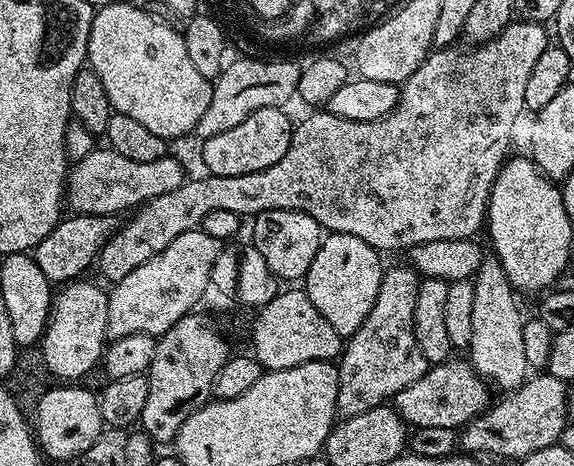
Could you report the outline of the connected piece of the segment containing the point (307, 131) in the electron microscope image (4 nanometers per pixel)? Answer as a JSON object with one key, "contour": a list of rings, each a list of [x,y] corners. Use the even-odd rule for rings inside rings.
{"contour":[[[518,18],[511,22],[500,35],[493,36],[484,44],[466,46],[470,48],[451,46],[431,51],[425,62],[416,70],[416,74],[412,74],[401,84],[398,101],[393,110],[379,120],[356,122],[348,118],[340,118],[328,110],[311,111],[314,113],[307,120],[297,121],[294,124],[294,133],[288,142],[288,150],[285,152],[284,158],[280,158],[280,162],[275,162],[273,166],[268,166],[268,170],[256,170],[256,174],[232,174],[231,176],[206,174],[203,175],[203,180],[187,179],[176,190],[172,190],[168,194],[160,194],[160,198],[152,198],[146,204],[141,205],[131,215],[135,216],[127,224],[125,221],[110,235],[108,242],[98,254],[97,267],[102,267],[103,274],[110,279],[110,282],[117,282],[120,278],[124,278],[124,274],[132,274],[132,270],[136,270],[136,266],[144,266],[144,262],[148,262],[148,258],[156,258],[156,254],[160,254],[160,250],[164,250],[164,246],[176,242],[176,238],[180,234],[188,234],[201,229],[204,214],[212,214],[212,210],[232,210],[232,214],[243,218],[253,218],[268,210],[296,210],[316,218],[316,222],[322,225],[327,233],[339,232],[340,234],[352,234],[356,238],[364,238],[364,242],[368,242],[368,246],[379,249],[383,253],[390,252],[393,248],[409,250],[424,242],[444,242],[448,238],[468,240],[477,237],[479,235],[477,233],[478,227],[481,224],[483,227],[486,220],[486,207],[490,205],[490,191],[494,185],[494,180],[511,151],[511,149],[509,150],[510,139],[514,136],[518,115],[523,115],[526,106],[524,102],[525,86],[536,66],[536,61],[540,59],[540,54],[544,54],[544,50],[548,46],[544,29],[546,28],[541,23]]]}

